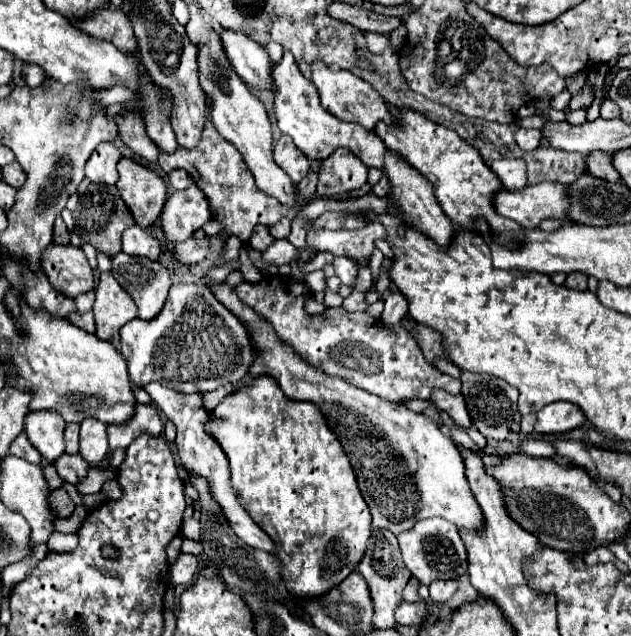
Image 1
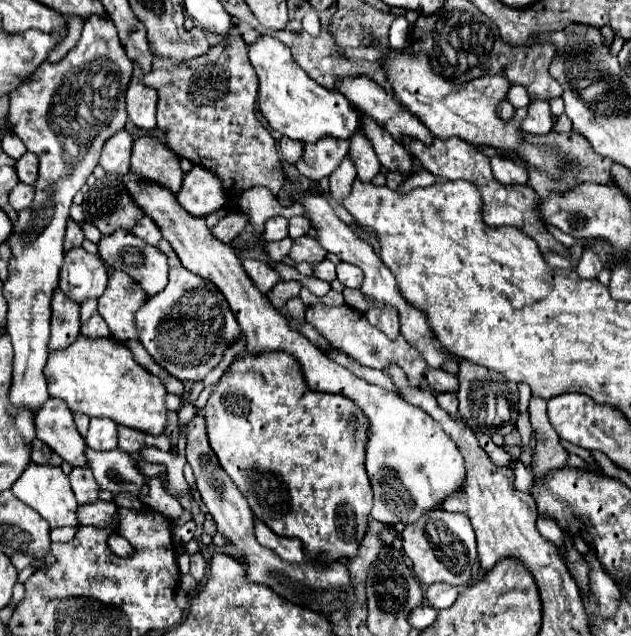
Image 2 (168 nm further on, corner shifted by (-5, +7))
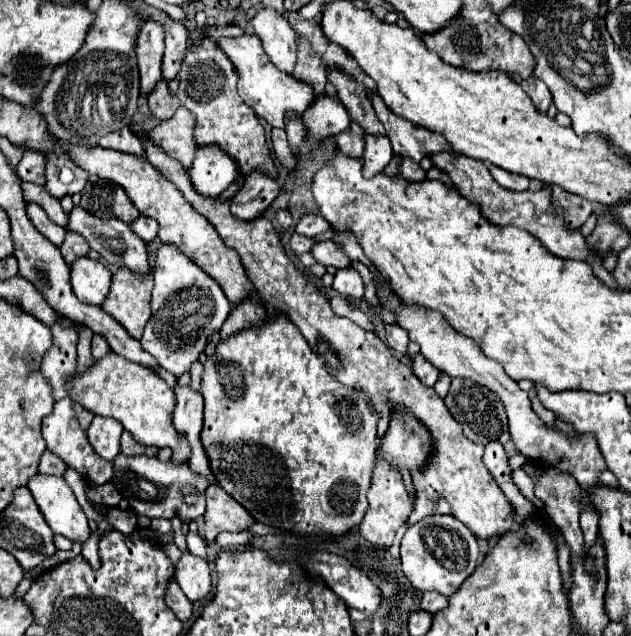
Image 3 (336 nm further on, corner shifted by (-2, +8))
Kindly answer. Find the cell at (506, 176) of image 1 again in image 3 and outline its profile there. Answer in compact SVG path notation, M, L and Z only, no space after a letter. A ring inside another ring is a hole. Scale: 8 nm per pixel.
M488 166L488 170L500 186L504 186L508 190L528 190L530 180L520 174L508 174L508 170L500 170L498 166Z

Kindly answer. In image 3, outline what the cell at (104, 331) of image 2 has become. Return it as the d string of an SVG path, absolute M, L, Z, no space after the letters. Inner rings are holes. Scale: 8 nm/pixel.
M96 334L96 336L92 338L92 356L94 356L94 358L102 358L102 354L108 354L108 352L110 352L108 342L104 342L104 338Z

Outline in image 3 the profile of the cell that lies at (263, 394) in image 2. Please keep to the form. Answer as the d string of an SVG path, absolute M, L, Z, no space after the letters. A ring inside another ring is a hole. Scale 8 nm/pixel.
M276 314L268 318L262 326L240 330L238 334L228 336L224 342L218 342L216 352L206 358L204 362L204 374L202 374L202 386L200 392L204 396L204 428L200 434L202 446L206 456L210 458L212 474L220 488L224 488L236 502L240 502L258 522L272 524L282 530L292 530L296 534L310 534L310 532L326 532L332 536L342 536L344 532L356 528L368 508L366 494L372 484L372 472L376 466L376 428L378 428L378 414L368 402L368 394L362 390L356 390L352 386L344 386L328 372L328 362L338 362L328 342L318 344L318 352L310 348L310 344L304 340L300 330L284 318L284 314Z

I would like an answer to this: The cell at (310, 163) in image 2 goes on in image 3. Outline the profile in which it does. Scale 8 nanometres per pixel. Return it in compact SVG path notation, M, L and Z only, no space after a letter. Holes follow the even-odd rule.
M318 96L312 106L304 112L304 122L308 130L308 138L324 140L328 136L336 136L350 126L348 112L344 104L334 96Z

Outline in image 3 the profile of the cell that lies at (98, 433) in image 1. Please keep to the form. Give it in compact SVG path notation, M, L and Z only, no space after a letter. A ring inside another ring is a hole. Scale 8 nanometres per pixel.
M96 416L88 428L88 438L92 448L106 460L116 458L116 454L120 454L120 436L122 436L124 428L120 426L120 422L112 420L112 418L104 418L104 416Z

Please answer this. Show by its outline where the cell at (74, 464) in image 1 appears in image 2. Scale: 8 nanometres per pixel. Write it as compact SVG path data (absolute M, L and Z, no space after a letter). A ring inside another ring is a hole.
M87 447L85 457L87 457L87 467L91 467L95 481L99 483L101 489L107 489L111 493L129 491L133 495L141 491L145 477L137 471L135 461L129 453L121 449L95 451Z

